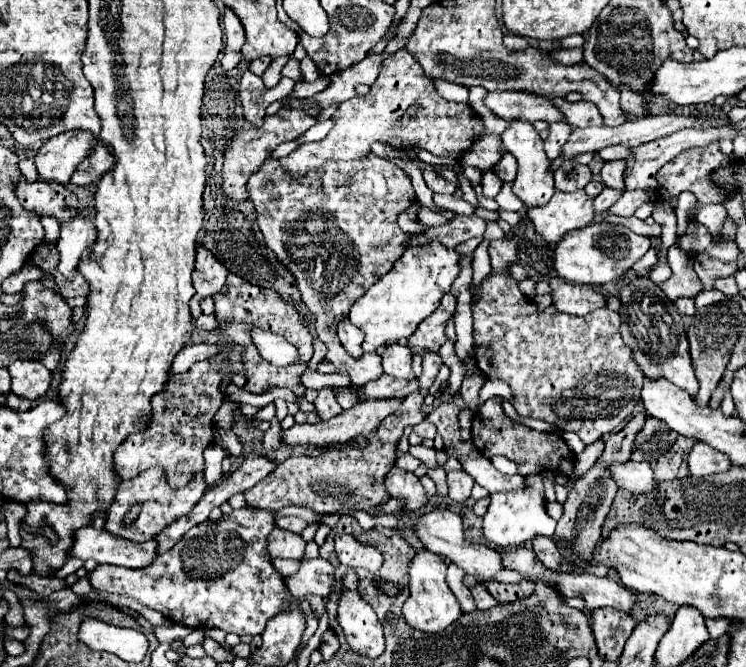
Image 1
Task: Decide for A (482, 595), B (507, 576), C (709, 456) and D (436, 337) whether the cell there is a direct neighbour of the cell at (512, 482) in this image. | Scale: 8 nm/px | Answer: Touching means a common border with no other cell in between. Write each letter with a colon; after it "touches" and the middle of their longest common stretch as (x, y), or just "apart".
A: apart
B: apart
C: apart
D: apart

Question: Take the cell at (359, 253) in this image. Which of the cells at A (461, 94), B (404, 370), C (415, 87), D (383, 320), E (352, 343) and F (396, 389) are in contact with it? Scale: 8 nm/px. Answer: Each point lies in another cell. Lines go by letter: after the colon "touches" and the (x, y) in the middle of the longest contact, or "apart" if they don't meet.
A: apart
B: touches (381, 364)
C: touches (318, 167)
D: touches (374, 281)
E: touches (342, 343)
F: touches (370, 380)

